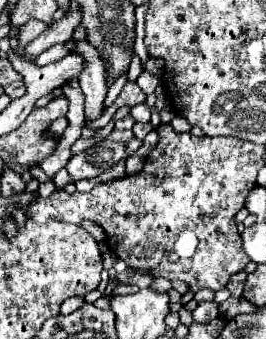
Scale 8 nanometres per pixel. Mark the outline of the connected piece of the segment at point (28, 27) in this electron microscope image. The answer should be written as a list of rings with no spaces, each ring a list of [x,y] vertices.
[[[30,19],[28,23],[24,23],[20,27],[20,35],[18,35],[18,55],[24,55],[26,43],[34,41],[46,29],[48,29],[48,25],[44,21],[38,21],[38,19]]]

